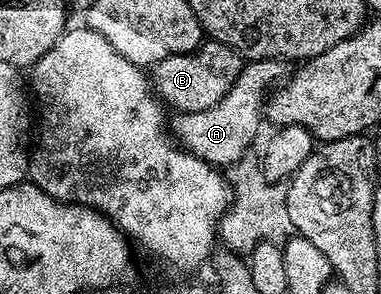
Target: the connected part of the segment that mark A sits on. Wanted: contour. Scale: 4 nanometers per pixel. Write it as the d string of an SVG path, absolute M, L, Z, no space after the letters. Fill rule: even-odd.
M252 59L243 66L236 85L212 109L200 113L187 111L175 114L169 120L168 131L183 151L191 151L205 163L219 169L231 167L236 161L247 158L250 146L258 135L258 126L264 123L264 100L275 85L287 78L287 64L280 59Z

